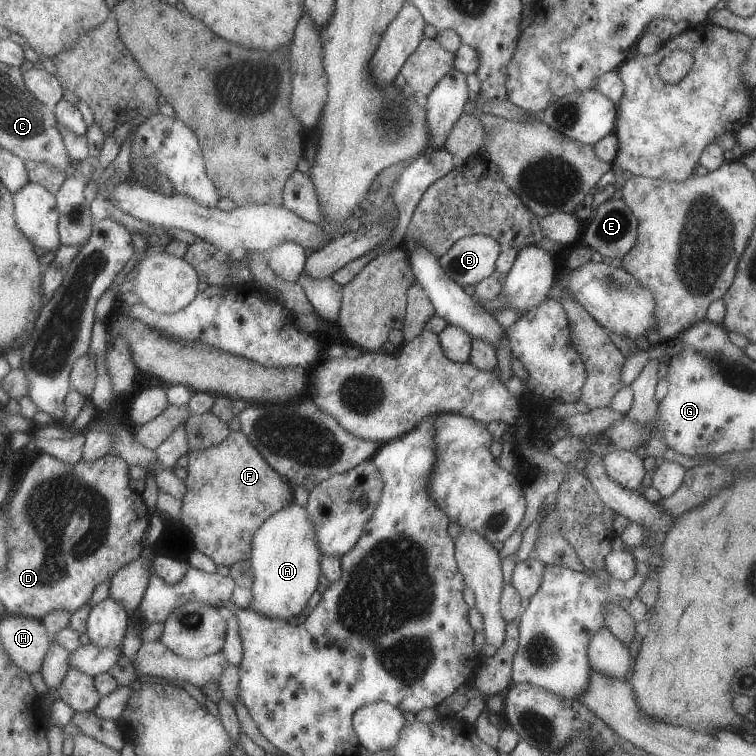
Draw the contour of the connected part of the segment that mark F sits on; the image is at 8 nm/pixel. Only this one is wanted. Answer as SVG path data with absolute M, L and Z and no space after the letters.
M241 430L230 431L217 446L188 450L186 455L187 476L184 480L185 494L180 500L180 522L189 530L195 550L208 556L217 566L229 567L237 560L250 560L251 539L255 530L266 518L294 503L293 487L265 462Z

